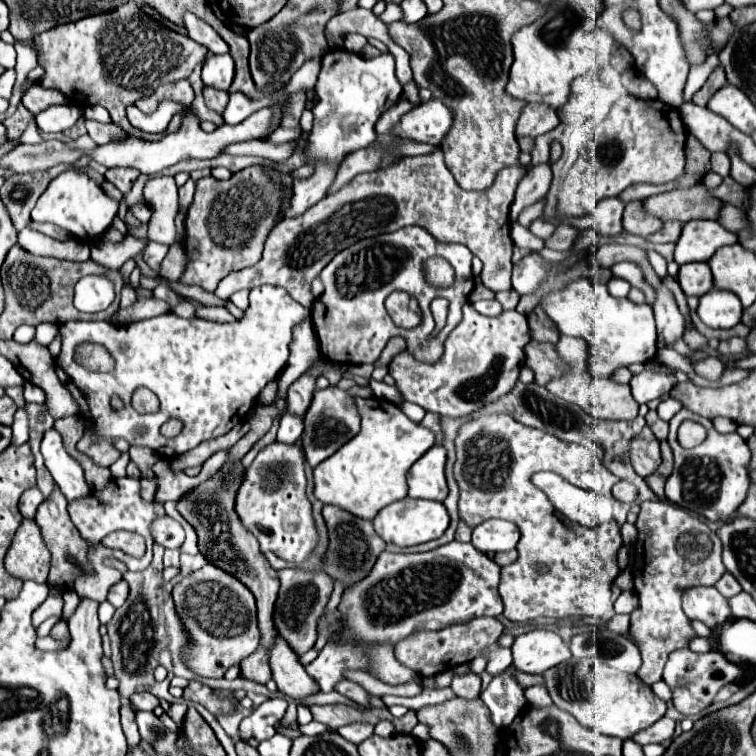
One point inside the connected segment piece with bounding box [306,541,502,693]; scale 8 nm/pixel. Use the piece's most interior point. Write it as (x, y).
(403, 594)

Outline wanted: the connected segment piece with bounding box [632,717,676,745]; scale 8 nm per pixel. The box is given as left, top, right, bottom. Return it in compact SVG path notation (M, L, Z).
M662 717L660 721L656 721L652 727L648 727L646 731L638 731L638 735L634 735L632 739L640 745L648 745L648 743L662 743L666 739L672 737L674 733L674 725L676 721L670 717Z

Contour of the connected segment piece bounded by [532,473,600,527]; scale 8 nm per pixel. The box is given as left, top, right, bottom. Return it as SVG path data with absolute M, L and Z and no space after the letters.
M536 473L532 481L548 495L556 511L560 511L570 521L582 523L586 527L596 527L600 523L596 517L594 491L584 491L562 479L558 473Z

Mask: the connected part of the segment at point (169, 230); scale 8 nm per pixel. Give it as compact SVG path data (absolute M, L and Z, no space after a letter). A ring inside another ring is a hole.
M154 177L144 187L144 201L154 207L148 223L148 235L152 241L172 245L176 241L174 217L178 213L178 187L174 177Z

